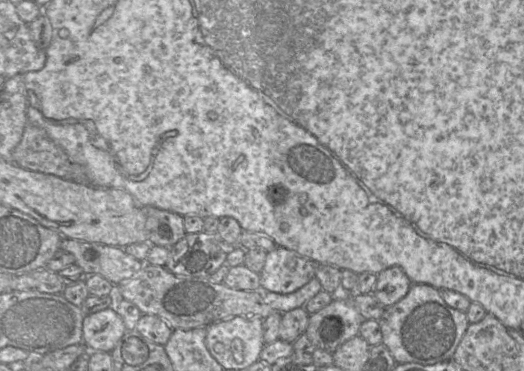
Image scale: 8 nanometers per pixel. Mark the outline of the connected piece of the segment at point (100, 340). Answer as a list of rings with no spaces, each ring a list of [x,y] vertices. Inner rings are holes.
[[[110,307],[83,320],[83,344],[90,352],[111,352],[126,332],[123,319]]]

